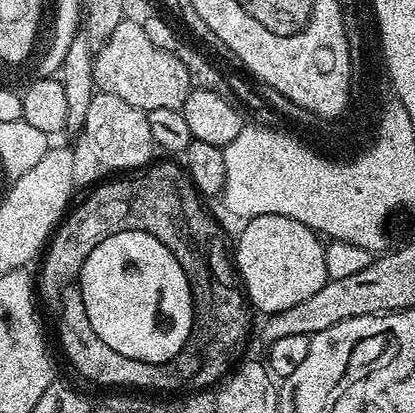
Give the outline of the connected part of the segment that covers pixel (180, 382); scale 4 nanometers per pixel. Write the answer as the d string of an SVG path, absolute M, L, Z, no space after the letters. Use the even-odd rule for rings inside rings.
M68 290L62 298L60 307L61 313L57 325L59 341L63 346L69 347L69 355L74 367L85 378L101 385L139 385L142 383L145 387L153 387L159 391L177 391L179 389L185 391L191 389L195 384L195 377L199 377L200 354L193 353L190 348L183 349L165 363L149 364L120 355L101 340L97 340L89 319L85 315L84 301L80 299L78 290Z

